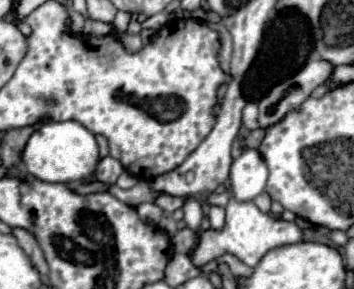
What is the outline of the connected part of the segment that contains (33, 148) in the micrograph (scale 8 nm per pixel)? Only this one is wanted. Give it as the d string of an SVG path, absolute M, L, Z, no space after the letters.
M48 122L42 124L36 132L32 132L30 140L26 142L22 154L20 154L22 164L26 166L28 174L42 182L76 182L88 178L98 164L98 144L96 138L90 130L86 130L78 122Z

